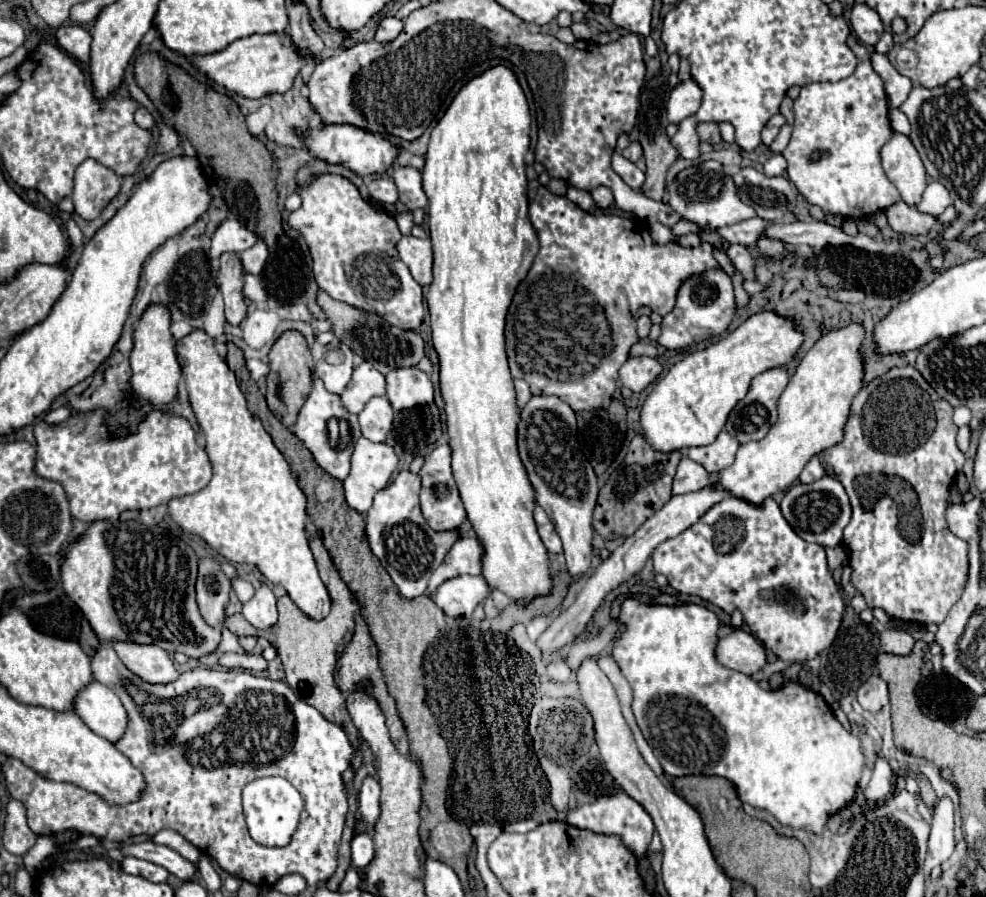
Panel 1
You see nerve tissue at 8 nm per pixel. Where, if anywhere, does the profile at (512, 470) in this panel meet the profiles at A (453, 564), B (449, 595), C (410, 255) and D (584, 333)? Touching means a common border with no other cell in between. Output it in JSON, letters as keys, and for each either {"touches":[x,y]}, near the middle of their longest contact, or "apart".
{"A":{"touches":[483,552]},"B":{"touches":[486,581]},"C":{"touches":[432,259]},"D":{"touches":[517,287]}}

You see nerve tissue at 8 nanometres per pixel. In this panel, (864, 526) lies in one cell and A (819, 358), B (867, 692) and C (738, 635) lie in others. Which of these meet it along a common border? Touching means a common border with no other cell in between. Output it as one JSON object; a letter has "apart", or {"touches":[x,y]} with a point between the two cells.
{"A":{"touches":[845,423]},"B":"apart","C":"apart"}

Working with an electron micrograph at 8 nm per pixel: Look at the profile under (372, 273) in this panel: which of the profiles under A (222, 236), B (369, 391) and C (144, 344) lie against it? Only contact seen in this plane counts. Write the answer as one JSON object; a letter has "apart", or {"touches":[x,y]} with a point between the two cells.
{"A":"apart","B":"apart","C":"apart"}

